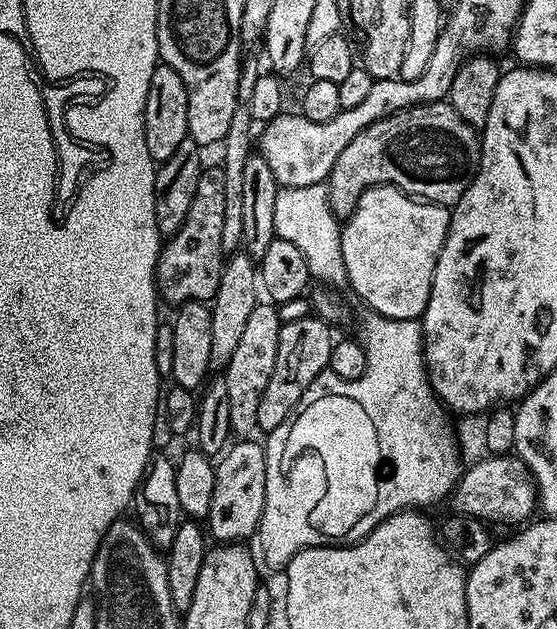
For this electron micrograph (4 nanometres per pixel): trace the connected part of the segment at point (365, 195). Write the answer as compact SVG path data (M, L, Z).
M373 185L370 189L365 189L359 195L359 203L344 218L341 227L343 263L349 276L348 288L353 288L374 313L391 319L418 320L429 302L431 283L449 230L450 216L450 210L446 206L418 199L393 185Z

